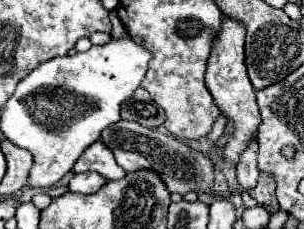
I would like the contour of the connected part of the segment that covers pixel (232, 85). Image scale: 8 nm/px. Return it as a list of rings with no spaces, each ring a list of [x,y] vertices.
[[[223,16],[223,26],[221,26],[217,42],[211,50],[211,56],[207,62],[207,74],[205,74],[205,82],[215,100],[215,106],[221,110],[225,120],[229,124],[233,124],[233,134],[229,136],[227,144],[223,148],[223,158],[227,164],[239,162],[239,158],[247,150],[249,142],[253,138],[257,138],[257,130],[261,124],[261,114],[259,114],[257,100],[255,100],[255,88],[251,86],[251,82],[247,78],[245,54],[243,54],[243,34],[245,34],[245,30],[243,30],[243,26],[239,26],[239,22]]]

